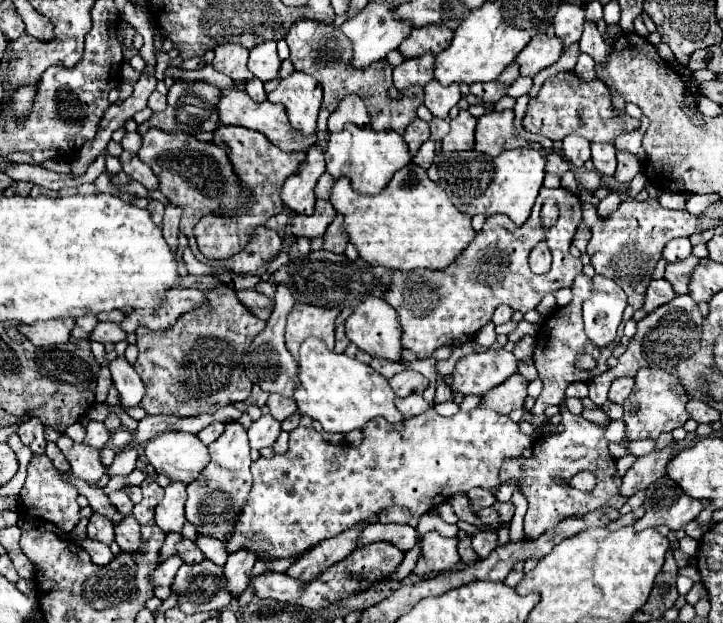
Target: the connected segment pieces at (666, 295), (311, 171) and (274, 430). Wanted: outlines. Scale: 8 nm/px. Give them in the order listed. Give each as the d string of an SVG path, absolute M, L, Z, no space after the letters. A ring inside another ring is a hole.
M652 280L646 292L646 300L644 300L644 310L652 312L654 308L670 302L674 298L674 290L672 284L668 280Z
M314 146L306 152L306 160L298 168L294 176L288 176L286 182L282 184L280 198L286 208L290 208L296 214L306 214L310 216L314 212L314 186L318 178L324 172L324 152L322 148Z
M266 414L260 420L252 422L252 426L248 428L250 448L262 450L266 446L272 446L276 442L278 434L280 434L280 422L274 420L270 414Z

